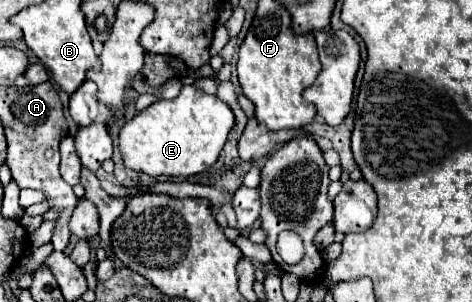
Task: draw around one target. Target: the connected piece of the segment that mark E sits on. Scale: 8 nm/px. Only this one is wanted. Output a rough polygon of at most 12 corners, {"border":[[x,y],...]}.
{"border":[[193,85],[123,125],[133,171],[187,179],[219,159],[235,117]]}

